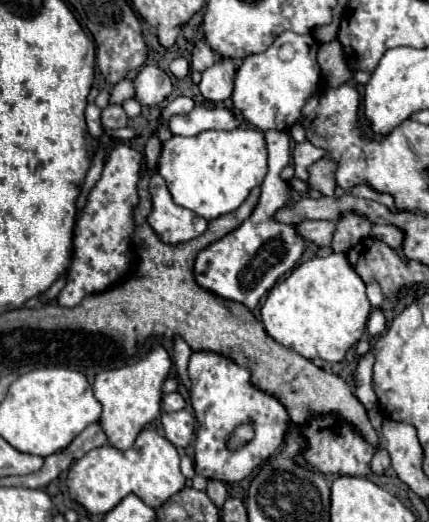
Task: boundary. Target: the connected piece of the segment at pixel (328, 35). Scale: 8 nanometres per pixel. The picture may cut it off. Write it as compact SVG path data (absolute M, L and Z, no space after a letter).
M319 27L319 29L313 29L313 37L319 43L327 43L327 41L333 41L337 37L337 29L339 27Z

